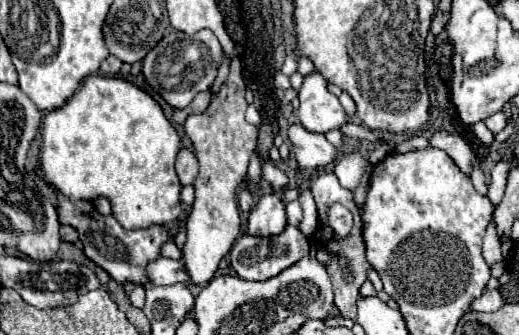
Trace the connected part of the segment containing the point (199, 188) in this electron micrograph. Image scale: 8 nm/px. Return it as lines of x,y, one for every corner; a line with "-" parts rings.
239,56
231,62
231,72
221,90
213,96
209,108
203,114
191,114
185,120
185,134
193,142
195,156
201,164
199,176
195,178
195,202
187,218
187,242
183,246
185,268
193,284
207,284
221,258
231,250
231,244
239,238
239,204
237,188
241,188
247,176
249,156
257,144
257,128
245,120
247,100
245,82
241,76

